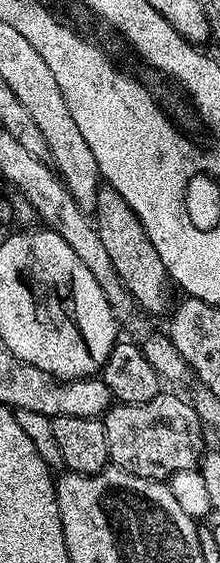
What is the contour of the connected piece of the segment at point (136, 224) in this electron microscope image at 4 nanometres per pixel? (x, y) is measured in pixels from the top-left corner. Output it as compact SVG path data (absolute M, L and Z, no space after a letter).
M109 185L100 186L93 212L93 226L113 261L113 268L139 309L151 317L161 314L163 310L166 312L167 287L169 288L167 270L165 265L161 265L161 256L157 249L153 249L153 241L149 241L149 233L145 233L145 227L141 225L137 213L129 209L129 203L125 197L121 197L121 193L117 193L117 189Z

